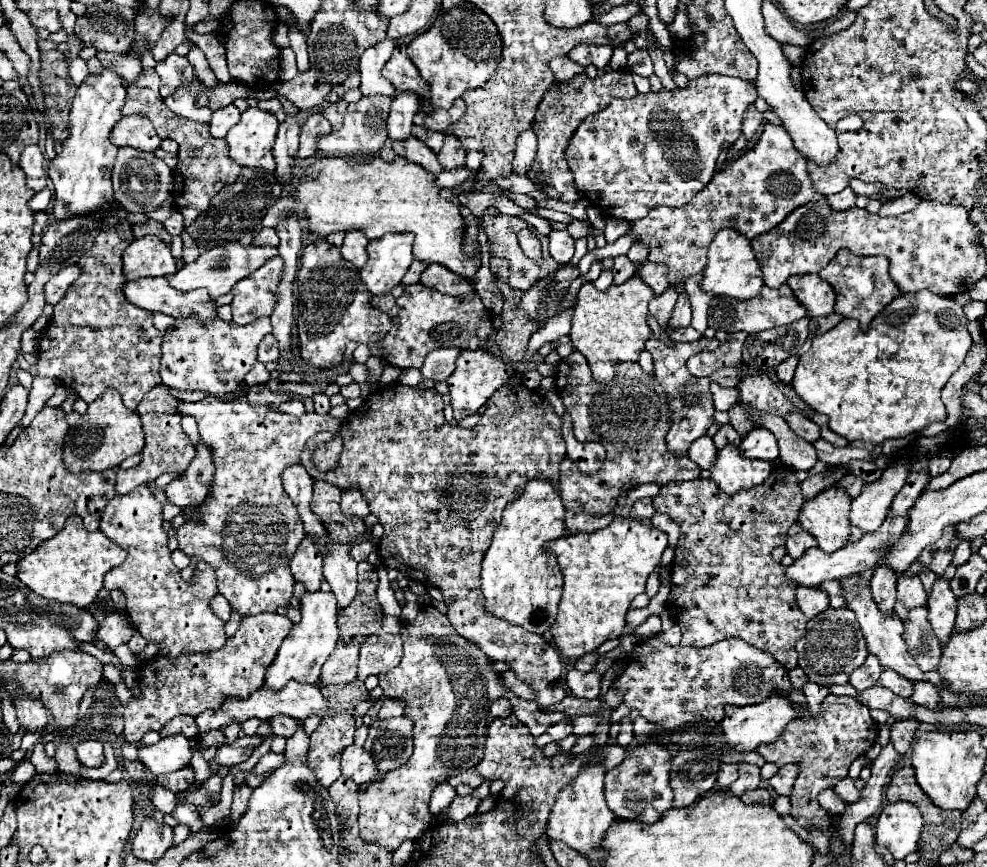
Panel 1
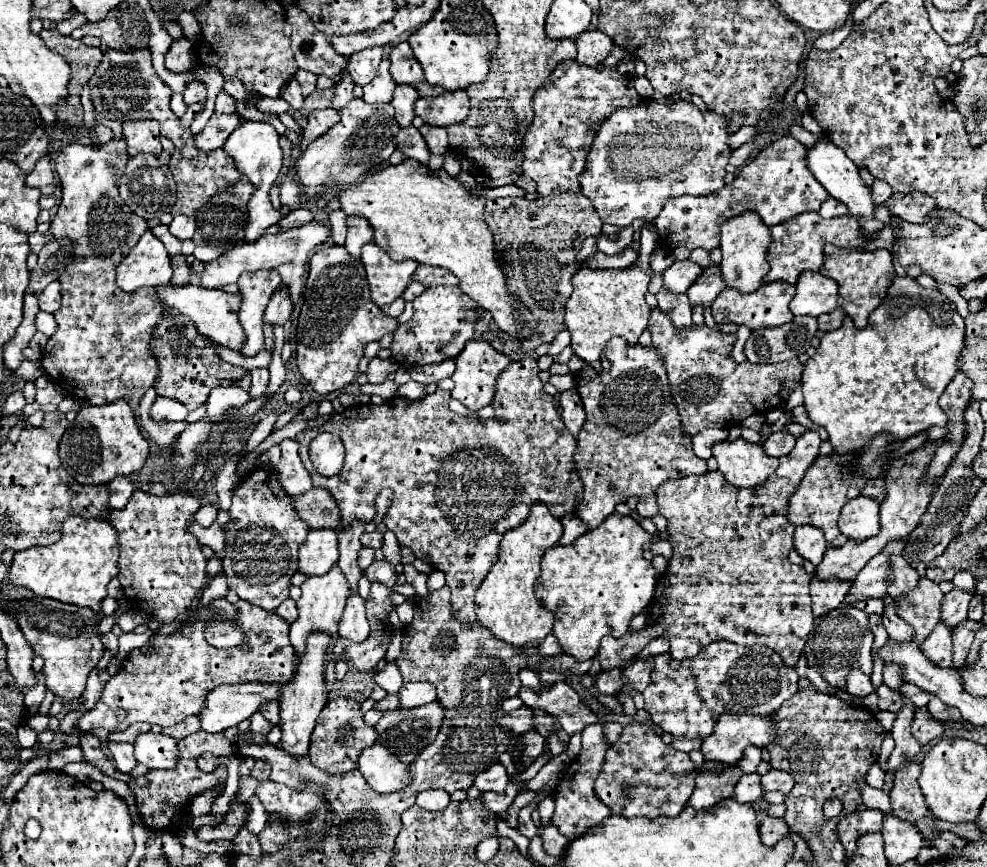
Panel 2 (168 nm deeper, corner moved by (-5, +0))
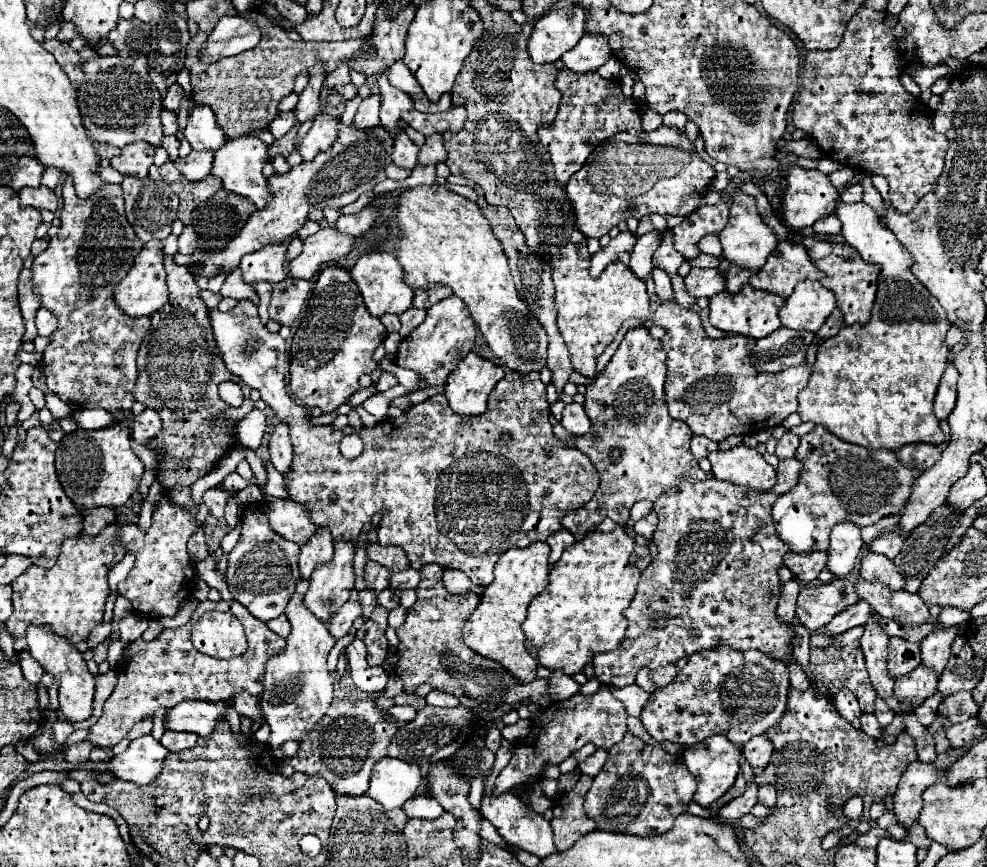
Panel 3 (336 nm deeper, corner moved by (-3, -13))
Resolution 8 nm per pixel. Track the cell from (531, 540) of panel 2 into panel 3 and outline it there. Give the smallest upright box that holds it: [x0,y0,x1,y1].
[463,543,549,683]

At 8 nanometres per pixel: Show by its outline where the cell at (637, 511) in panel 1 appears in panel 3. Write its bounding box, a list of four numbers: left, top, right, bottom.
[633,513,657,539]

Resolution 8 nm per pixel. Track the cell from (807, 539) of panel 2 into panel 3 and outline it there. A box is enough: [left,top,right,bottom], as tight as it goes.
[783,551,827,581]

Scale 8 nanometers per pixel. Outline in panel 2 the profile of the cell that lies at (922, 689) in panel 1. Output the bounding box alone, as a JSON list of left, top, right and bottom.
[927,696,961,720]

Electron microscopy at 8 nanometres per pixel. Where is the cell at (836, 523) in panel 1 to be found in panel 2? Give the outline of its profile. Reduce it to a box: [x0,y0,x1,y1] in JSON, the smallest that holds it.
[787,454,865,544]

